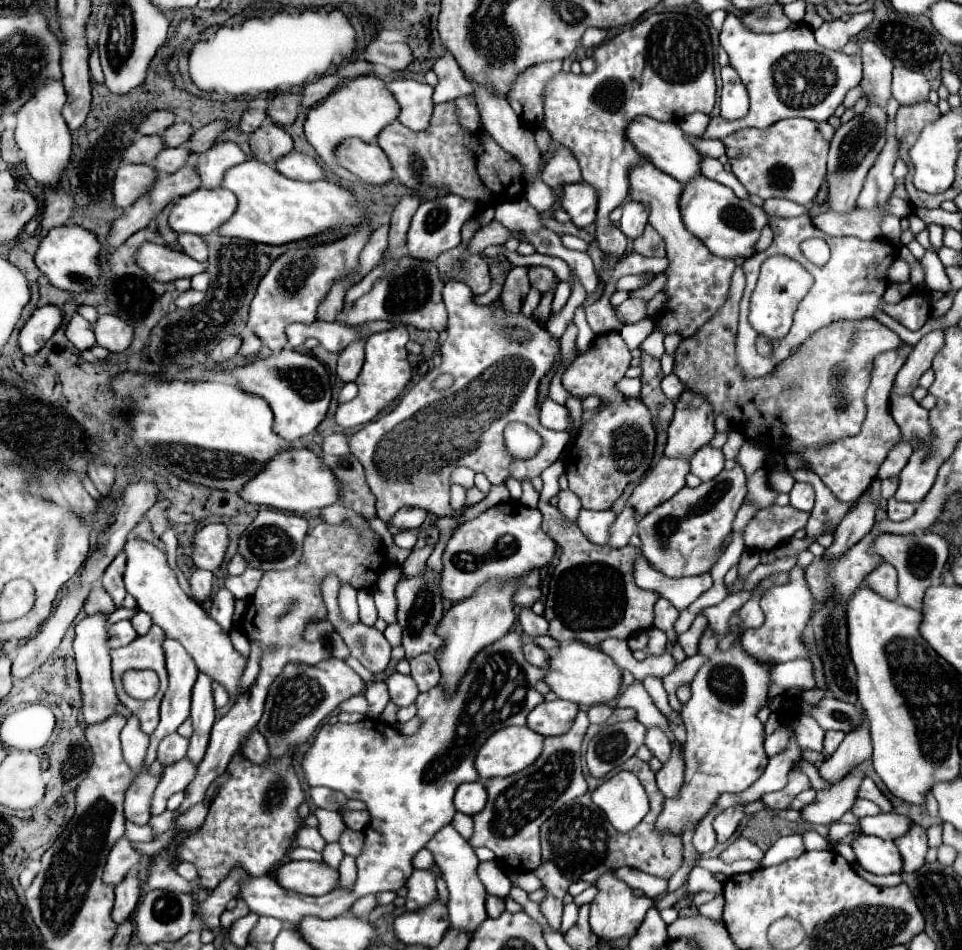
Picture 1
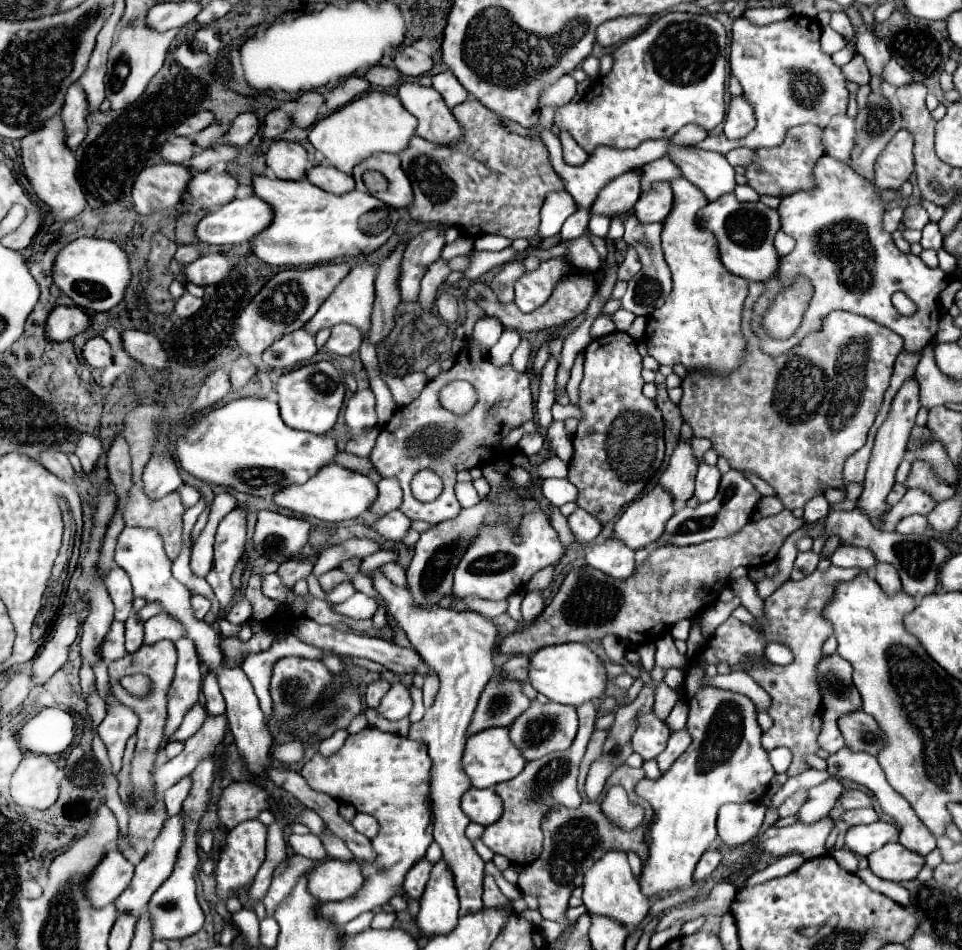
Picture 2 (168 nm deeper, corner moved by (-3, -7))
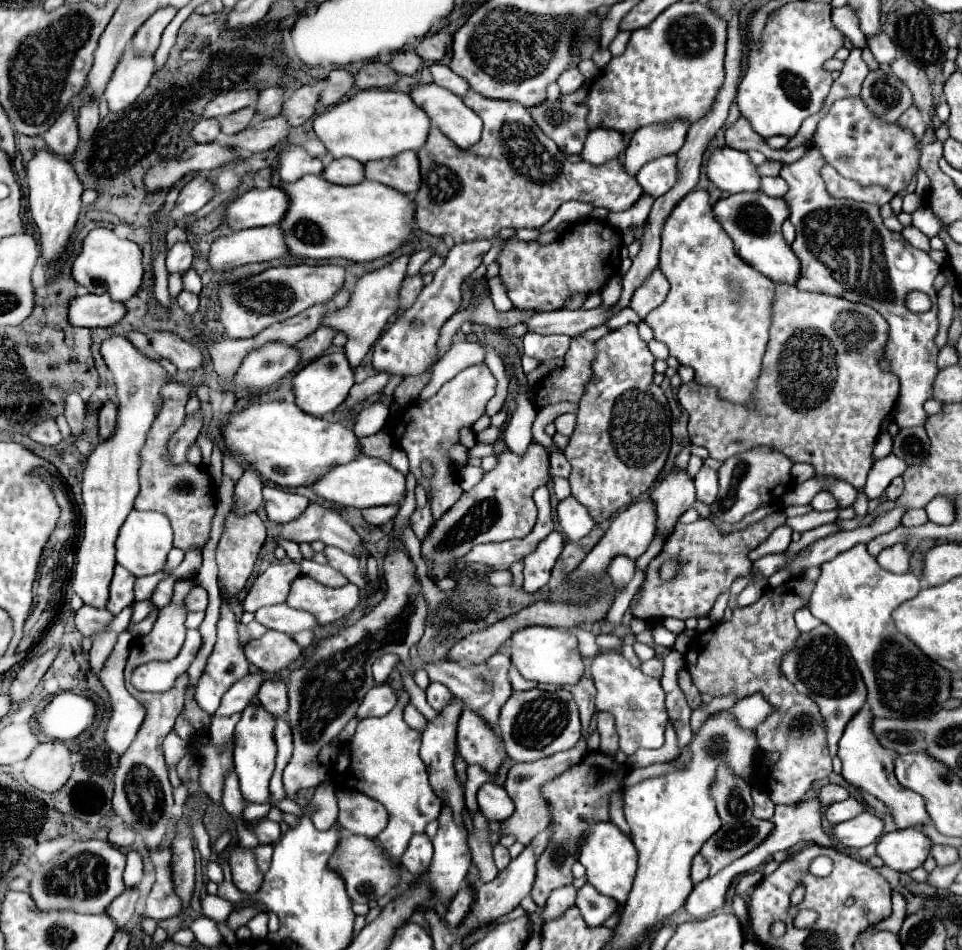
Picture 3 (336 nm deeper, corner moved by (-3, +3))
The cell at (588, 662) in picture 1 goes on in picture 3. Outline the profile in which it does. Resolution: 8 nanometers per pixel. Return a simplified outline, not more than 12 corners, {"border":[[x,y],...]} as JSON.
{"border":[[560,628],[512,634],[510,660],[526,680],[578,682],[576,638]]}

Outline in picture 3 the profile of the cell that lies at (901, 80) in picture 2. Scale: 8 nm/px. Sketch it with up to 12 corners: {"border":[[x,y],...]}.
{"border":[[886,32],[866,38],[880,64],[896,58],[896,46]]}

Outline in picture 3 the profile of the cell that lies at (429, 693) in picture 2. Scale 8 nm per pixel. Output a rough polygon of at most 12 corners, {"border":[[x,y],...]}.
{"border":[[430,684],[428,704],[440,712],[454,696],[444,684]]}

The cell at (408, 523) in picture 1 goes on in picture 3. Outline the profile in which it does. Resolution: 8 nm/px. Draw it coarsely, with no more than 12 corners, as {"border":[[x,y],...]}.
{"border":[[400,506],[364,508],[362,516],[368,524],[382,526],[390,522]]}

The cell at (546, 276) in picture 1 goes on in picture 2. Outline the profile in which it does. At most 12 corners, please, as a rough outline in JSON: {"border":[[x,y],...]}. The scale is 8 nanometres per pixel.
{"border":[[586,274],[556,284],[546,304],[522,314],[502,304],[484,282],[466,298],[506,328],[534,332],[562,326],[586,312],[596,286]]}

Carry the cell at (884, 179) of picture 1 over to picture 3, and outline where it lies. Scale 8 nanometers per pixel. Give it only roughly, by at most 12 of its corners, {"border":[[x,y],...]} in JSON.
{"border":[[910,106],[900,116],[900,126],[908,126],[916,138],[926,130],[924,114]]}

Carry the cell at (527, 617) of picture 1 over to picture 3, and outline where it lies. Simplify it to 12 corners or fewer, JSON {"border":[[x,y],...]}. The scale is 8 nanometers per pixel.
{"border":[[560,532],[538,542],[524,562],[524,590],[548,584],[564,548]]}

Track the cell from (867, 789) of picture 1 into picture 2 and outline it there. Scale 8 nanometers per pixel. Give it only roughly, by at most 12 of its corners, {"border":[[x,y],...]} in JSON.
{"border":[[848,790],[840,796],[844,810],[868,808],[872,798],[862,790]]}

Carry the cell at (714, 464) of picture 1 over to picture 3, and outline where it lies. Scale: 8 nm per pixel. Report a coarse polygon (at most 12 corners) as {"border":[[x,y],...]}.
{"border":[[702,466],[694,484],[700,502],[718,496],[718,476]]}

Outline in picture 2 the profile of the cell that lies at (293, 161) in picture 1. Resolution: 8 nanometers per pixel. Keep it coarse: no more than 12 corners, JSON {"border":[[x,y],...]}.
{"border":[[318,164],[306,178],[330,194],[354,190],[354,178]]}

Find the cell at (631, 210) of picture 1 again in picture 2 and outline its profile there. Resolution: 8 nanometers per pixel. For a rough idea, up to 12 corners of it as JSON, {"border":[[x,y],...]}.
{"border":[[668,182],[638,198],[634,212],[642,224],[662,222],[672,208]]}

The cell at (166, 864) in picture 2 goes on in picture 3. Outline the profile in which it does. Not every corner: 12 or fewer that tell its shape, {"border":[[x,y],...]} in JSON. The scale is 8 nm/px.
{"border":[[126,890],[106,910],[122,930],[136,912],[138,890]]}

